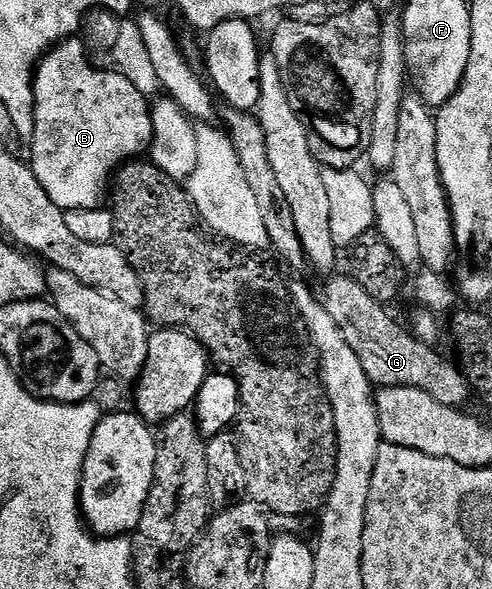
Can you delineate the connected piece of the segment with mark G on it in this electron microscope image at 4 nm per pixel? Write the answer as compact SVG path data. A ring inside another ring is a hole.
M353 278L346 279L329 281L324 286L323 292L321 291L321 299L325 310L329 310L333 322L337 322L341 334L345 334L345 342L349 342L349 346L353 346L353 354L357 354L357 358L361 358L361 366L365 366L365 374L370 378L372 385L379 388L416 388L417 390L425 390L425 394L437 398L442 404L466 405L466 400L472 399L473 393L471 387L467 384L467 379L459 371L458 363L451 361L450 364L438 352L438 347L417 339L414 331L407 329L406 332L383 309L386 307L380 301L371 297L369 290L365 290L365 286L361 286Z

